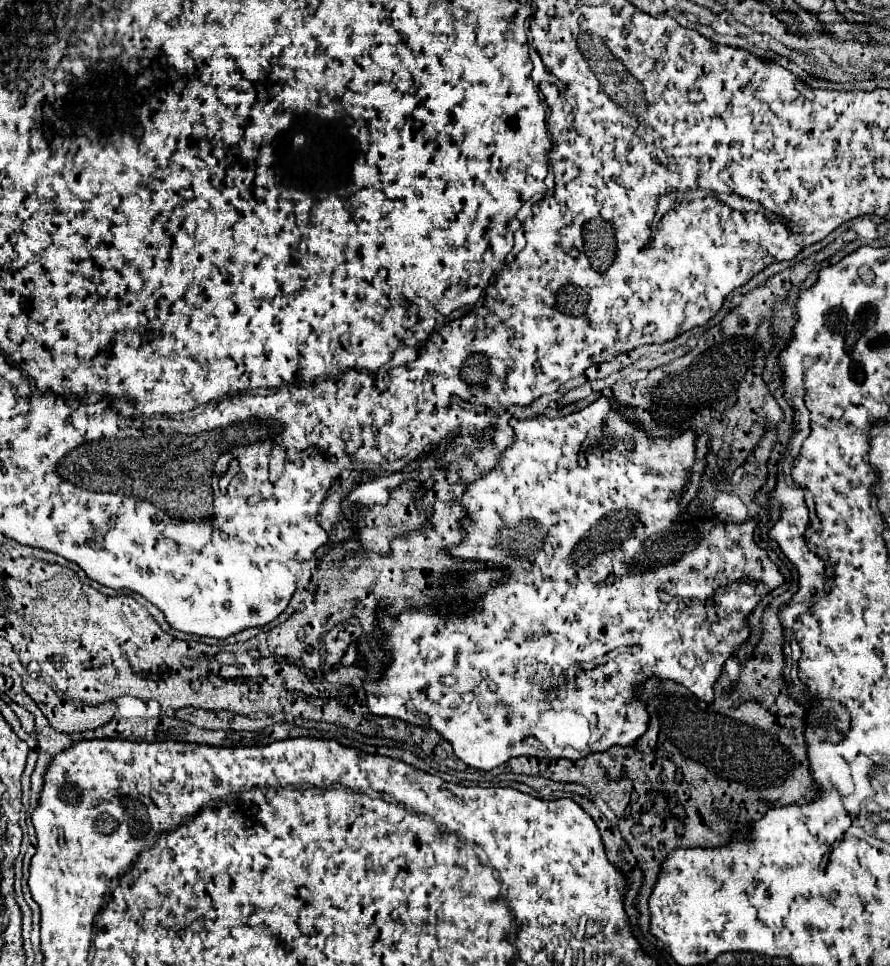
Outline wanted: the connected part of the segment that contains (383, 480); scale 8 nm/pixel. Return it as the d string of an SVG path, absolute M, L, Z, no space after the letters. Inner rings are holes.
M391 474L391 476L375 476L367 482L361 482L347 496L355 504L365 504L369 507L376 504L385 506L389 500L389 494L393 488L397 488L403 482L403 474Z

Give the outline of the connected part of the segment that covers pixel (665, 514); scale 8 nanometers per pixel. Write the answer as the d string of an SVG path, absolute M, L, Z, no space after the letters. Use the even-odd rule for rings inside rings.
M601 396L599 400L595 400L593 404L589 404L587 408L583 408L583 410L579 410L579 412L575 412L575 414L569 414L569 416L561 416L561 418L535 416L535 418L523 418L523 420L521 420L521 418L511 418L511 420L509 420L509 426L513 426L513 432L515 432L513 444L507 446L507 448L503 450L503 454L501 454L499 460L497 460L497 466L495 466L493 470L489 470L489 474L483 474L483 476L479 476L477 480L473 480L471 484L467 484L467 488L465 488L465 492L463 492L463 498L461 498L461 506L465 508L467 516L461 518L461 522L459 522L461 530L465 530L465 536L463 536L463 540L461 540L457 546L449 546L449 548L447 548L449 554L451 554L453 558L461 558L461 560L469 560L469 562L481 562L481 564L485 564L485 566L491 566L491 564L493 564L493 568L499 570L499 572L503 574L505 580L503 580L501 584L493 586L491 590L487 590L487 592L481 596L481 600L477 600L477 604L473 604L473 610L469 610L463 618L459 618L459 616L441 618L441 616L437 614L437 610L431 610L431 608L409 608L409 610L405 610L405 612L399 614L399 616L389 616L385 604L379 604L379 606L377 606L377 626L379 626L379 628L383 630L383 634L385 634L385 640L381 642L381 650L383 650L383 652L389 652L389 662L387 662L387 666L385 666L385 674L383 674L377 682L365 682L367 706L369 706L369 710L371 710L375 716L399 718L399 720L403 720L403 722L407 722L407 724L413 724L413 726L433 728L433 730L437 730L445 740L451 742L453 752L455 752L455 756L457 756L459 760L463 760L465 764L469 764L469 766L473 766L473 768L477 768L477 770L491 770L491 768L497 768L497 766L505 764L509 758L517 758L517 756L579 760L579 758L585 758L585 756L589 756L589 754L593 754L593 752L609 750L611 746L633 746L633 744L645 734L645 730L647 730L647 726L649 726L649 712L645 710L645 704L637 698L637 696L639 696L639 690L645 686L645 680L649 680L649 678L671 680L671 682L675 682L675 684L683 684L683 686L689 688L699 700L713 702L713 684L715 684L717 678L721 676L725 662L727 662L727 660L737 652L737 648L739 648L741 644L745 644L745 642L749 640L749 636L751 636L751 628L747 623L747 617L753 612L753 608L759 604L761 592L771 592L773 588L781 586L781 584L785 582L785 578L783 578L783 574L779 572L779 568L769 560L767 552L765 552L763 548L759 548L759 546L755 544L755 540L753 540L753 530L755 530L759 518L745 520L745 522L741 522L741 524L721 522L713 525L709 521L703 522L703 520L699 520L697 516L691 516L691 520L689 520L687 512L681 510L681 494L683 494L683 490L685 490L685 486L687 486L687 482L689 482L691 466L697 462L697 444L695 444L695 442L697 442L697 434L693 434L693 432L689 430L689 432L685 432L685 434L681 434L681 436L673 436L673 438L649 438L649 436L645 434L645 430L643 430L643 426L641 426L639 420L629 420L629 418L617 414L617 408L619 408L619 406L621 406L621 404L619 404L617 400ZM585 440L587 440L585 460L589 460L589 464L581 466L579 458L581 458L581 448L583 448L583 442L585 442ZM659 580L661 580L661 590L663 590L663 592L669 592L671 596L677 596L677 598L671 598L671 600L665 600L665 602L663 602L663 600L659 598L659 592L661 592L661 590L659 590ZM705 598L711 598L711 600L713 600L713 606L715 606L718 616L717 622L715 622L715 620L707 620ZM527 738L533 738L537 744L527 744Z

